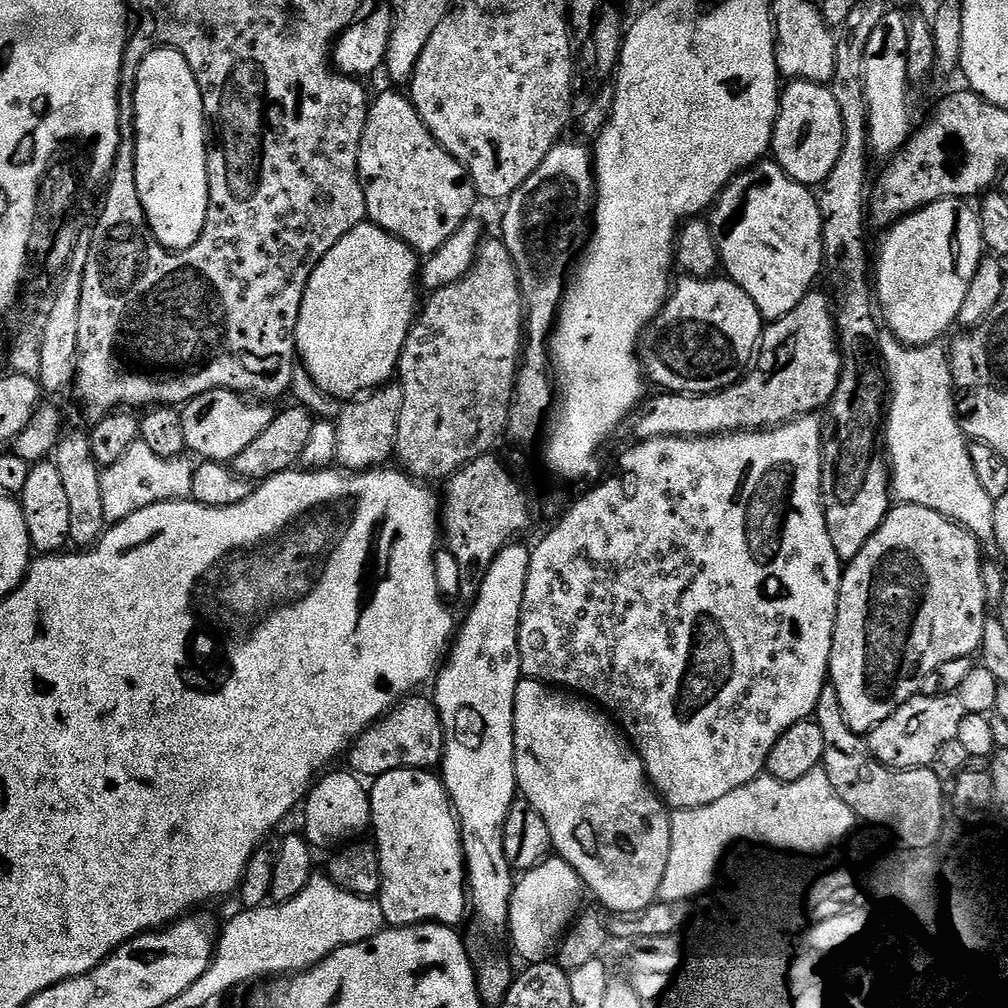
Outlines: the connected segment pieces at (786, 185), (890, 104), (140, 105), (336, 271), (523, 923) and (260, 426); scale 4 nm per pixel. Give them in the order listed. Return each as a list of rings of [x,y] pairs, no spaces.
[[[775,162],[753,164],[751,168],[744,169],[739,176],[731,180],[710,209],[710,223],[716,245],[720,251],[720,262],[723,271],[728,271],[725,272],[727,279],[734,281],[738,286],[742,286],[742,290],[746,290],[746,294],[750,294],[750,298],[754,298],[754,306],[758,306],[758,310],[763,314],[765,321],[771,322],[790,314],[790,310],[794,310],[794,306],[798,306],[798,302],[802,302],[802,298],[806,298],[806,294],[813,291],[815,284],[812,283],[815,282],[816,275],[819,272],[821,275],[826,264],[824,247],[822,246],[822,214],[818,210],[818,202],[813,189],[809,185],[799,184],[797,180],[790,178],[781,170],[779,164]]]
[[[896,8],[889,9],[882,16],[882,22],[870,34],[870,43],[866,46],[866,102],[868,103],[868,147],[873,153],[876,152],[883,158],[891,157],[901,144],[908,139],[910,129],[913,127],[912,120],[908,117],[908,88],[910,81],[906,74],[906,57],[908,52],[908,20]]]
[[[155,48],[144,56],[135,71],[136,85],[132,89],[135,110],[133,120],[135,184],[139,207],[148,220],[147,227],[155,243],[171,252],[192,248],[205,228],[209,212],[207,116],[204,99],[189,60],[176,48]]]
[[[365,222],[354,226],[350,234],[346,234],[331,248],[318,262],[318,266],[310,274],[310,282],[306,282],[306,294],[302,298],[302,310],[298,314],[296,323],[296,350],[298,360],[309,372],[310,377],[326,392],[336,397],[341,402],[351,401],[361,394],[367,394],[373,388],[383,387],[397,375],[400,366],[400,355],[406,346],[406,338],[412,333],[412,325],[415,324],[418,315],[418,303],[416,304],[416,288],[418,289],[418,273],[421,271],[422,260],[410,245],[397,236],[391,236],[386,230],[382,230],[376,224]]]
[[[559,858],[544,860],[515,881],[506,932],[512,935],[512,944],[524,962],[541,964],[557,951],[564,933],[581,911],[580,895],[585,892],[579,874]]]
[[[225,388],[210,390],[198,398],[189,400],[183,405],[182,415],[184,418],[184,431],[188,434],[187,451],[197,452],[204,460],[218,460],[232,462],[266,426],[270,426],[274,412],[267,403],[256,402],[253,408],[248,404],[241,393],[231,392]]]

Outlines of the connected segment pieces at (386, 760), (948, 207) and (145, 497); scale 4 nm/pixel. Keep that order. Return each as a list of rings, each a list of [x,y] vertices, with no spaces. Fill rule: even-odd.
[[[409,694],[387,712],[381,720],[371,724],[363,734],[352,742],[352,747],[346,753],[347,767],[361,778],[375,778],[382,774],[390,774],[390,770],[432,770],[444,759],[444,727],[440,711],[436,709],[435,699],[428,700],[424,694]]]
[[[960,198],[936,200],[885,231],[888,233],[880,244],[880,253],[874,256],[874,296],[886,328],[888,323],[887,331],[904,344],[937,343],[939,336],[960,319],[962,302],[986,250],[977,209],[968,204]]]
[[[142,442],[129,446],[118,462],[107,465],[101,471],[102,510],[110,522],[125,520],[146,506],[161,504],[167,500],[186,500],[192,495],[194,486],[193,461],[188,458],[160,458]]]

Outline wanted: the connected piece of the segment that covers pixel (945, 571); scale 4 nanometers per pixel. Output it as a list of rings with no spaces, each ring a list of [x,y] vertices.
[[[897,503],[889,511],[888,517],[878,526],[878,530],[862,546],[862,550],[850,561],[847,561],[840,578],[840,597],[838,598],[838,610],[836,611],[836,625],[834,626],[834,638],[830,650],[830,662],[828,663],[828,675],[830,687],[838,694],[838,702],[842,706],[842,714],[850,726],[850,730],[867,734],[878,722],[888,717],[889,705],[884,705],[896,692],[896,687],[903,680],[908,680],[927,660],[935,656],[943,657],[947,654],[952,658],[968,658],[979,649],[982,642],[982,630],[984,624],[990,618],[990,609],[987,606],[986,590],[983,589],[980,562],[982,559],[982,545],[971,532],[968,532],[960,524],[955,524],[947,516],[938,514],[932,508],[918,506],[917,504]]]

